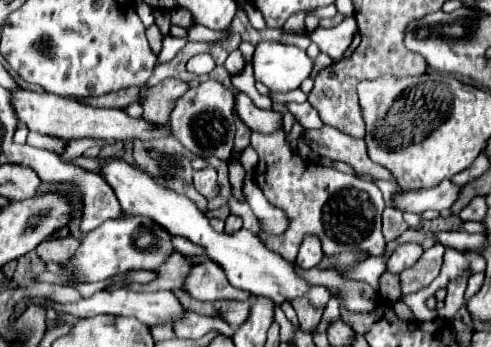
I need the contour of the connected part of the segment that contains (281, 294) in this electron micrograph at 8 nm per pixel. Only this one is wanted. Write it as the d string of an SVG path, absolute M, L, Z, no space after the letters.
M113 160L105 166L103 178L109 182L113 192L117 194L117 200L119 200L125 214L145 216L153 224L157 224L165 232L169 232L171 236L183 236L183 238L191 240L193 244L201 246L205 250L205 256L223 268L225 276L229 278L229 282L235 288L245 290L253 296L271 298L277 304L291 302L293 298L307 294L307 290L311 288L303 278L299 278L295 274L291 262L281 258L277 252L269 250L253 232L249 232L245 228L241 228L235 234L215 232L209 226L207 216L195 206L195 202L191 202L189 198L161 186L153 176L145 174L143 170L127 164L127 162L121 162L121 160Z

